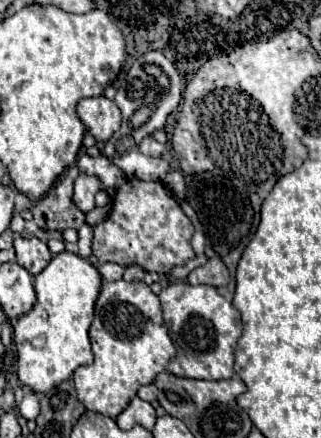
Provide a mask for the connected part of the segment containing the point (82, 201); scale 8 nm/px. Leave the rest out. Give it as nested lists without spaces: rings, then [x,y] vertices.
[[[79,175],[79,179],[75,181],[75,195],[73,195],[73,203],[83,211],[89,213],[95,207],[95,193],[101,189],[101,181],[97,177],[89,177],[89,175]]]

